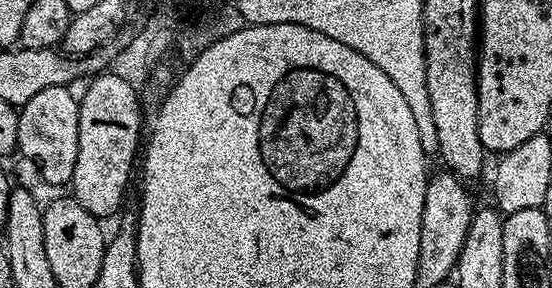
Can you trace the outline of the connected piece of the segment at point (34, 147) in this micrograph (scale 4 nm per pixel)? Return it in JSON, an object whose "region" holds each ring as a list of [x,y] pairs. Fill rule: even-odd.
{"region":[[[51,87],[34,93],[30,101],[19,108],[18,141],[19,154],[33,159],[40,166],[40,175],[52,187],[71,184],[74,165],[78,161],[78,117],[80,104],[68,87]]]}

